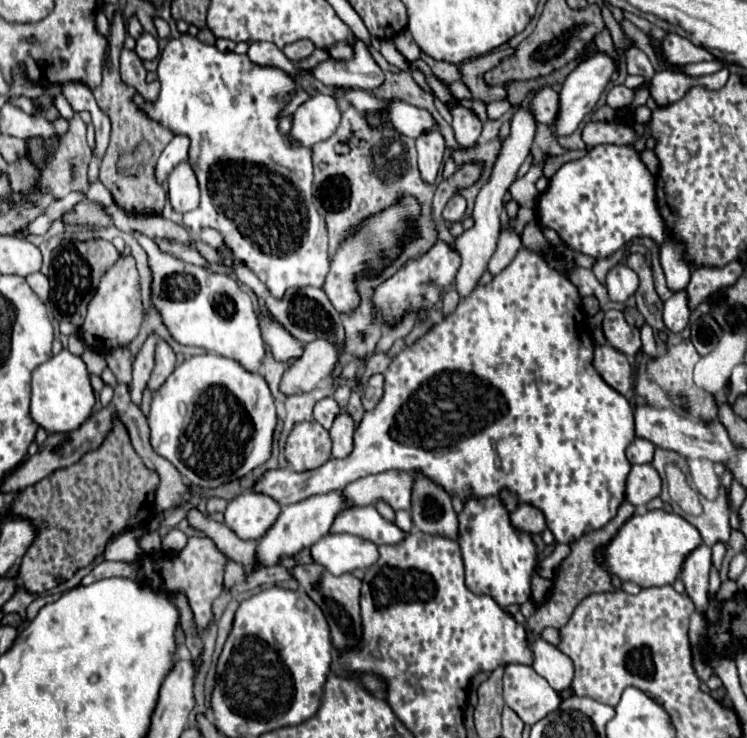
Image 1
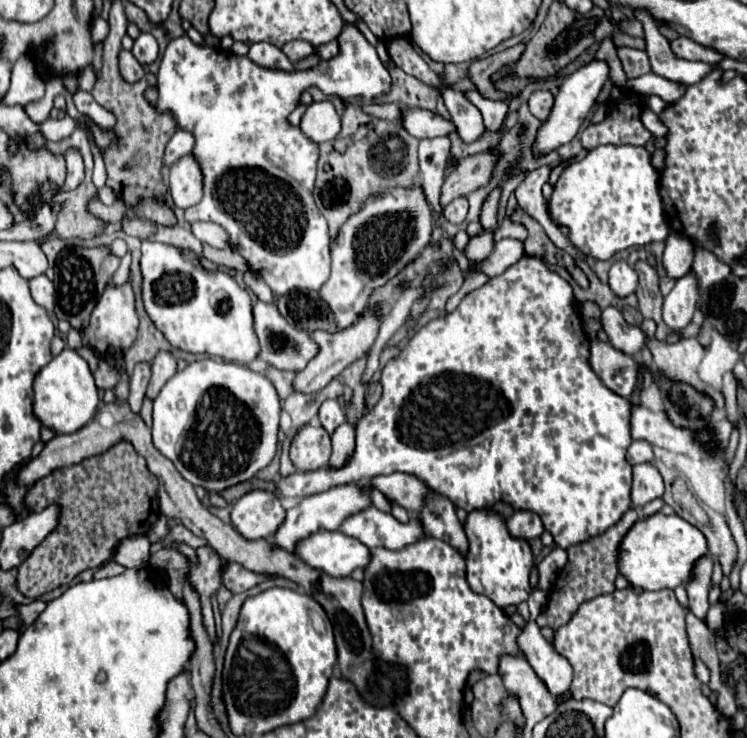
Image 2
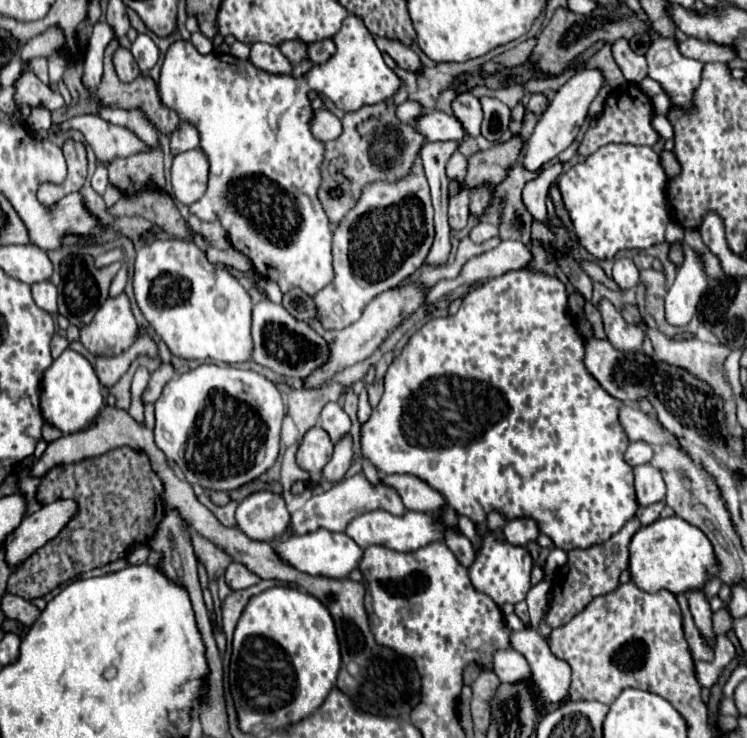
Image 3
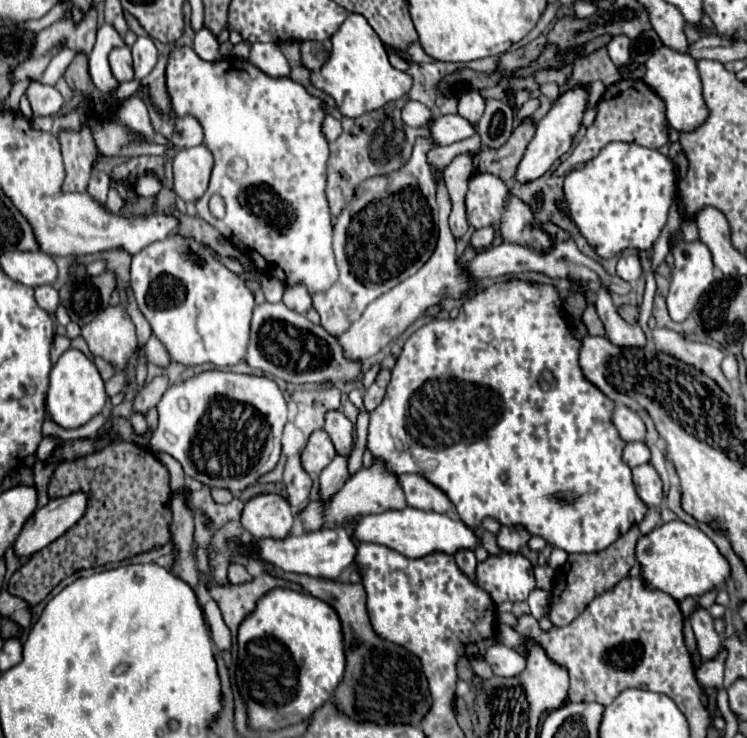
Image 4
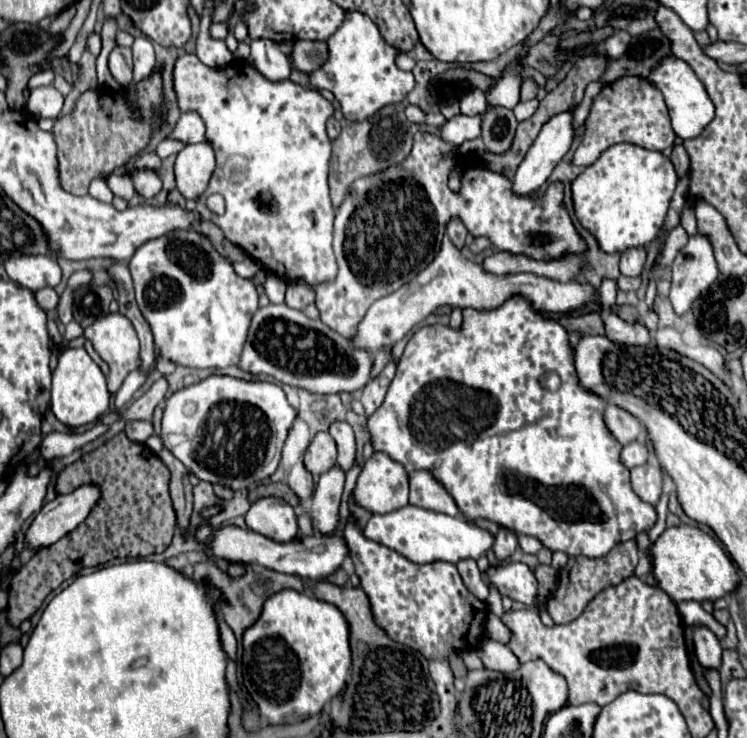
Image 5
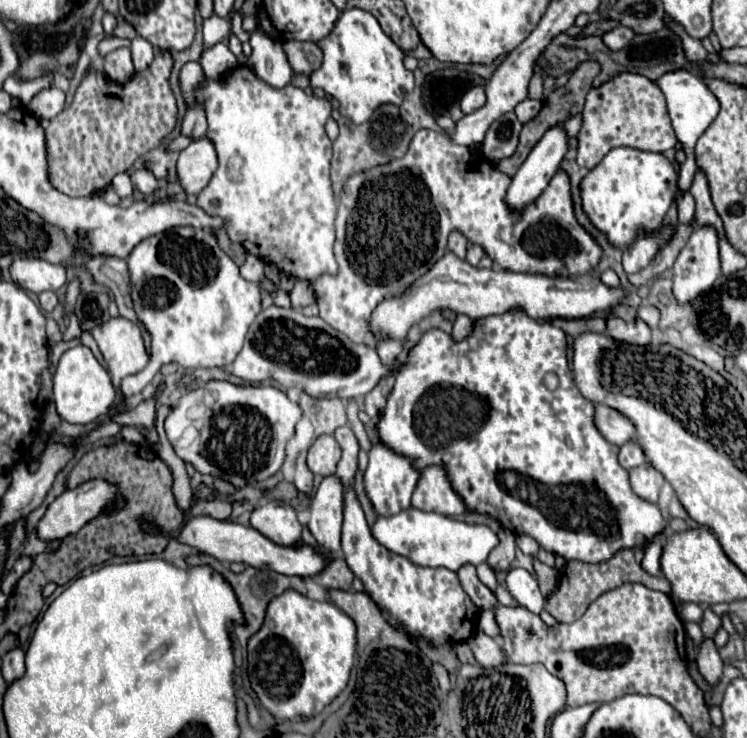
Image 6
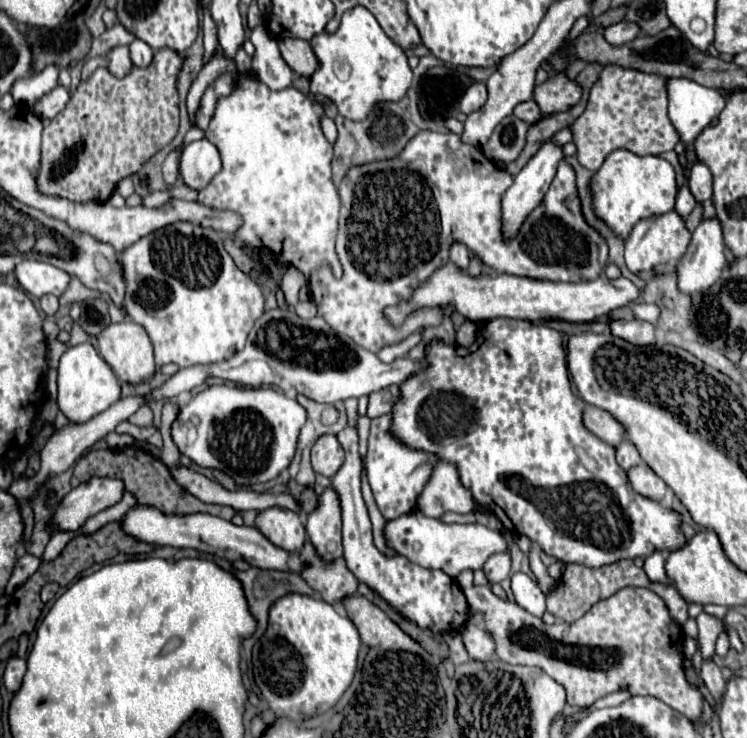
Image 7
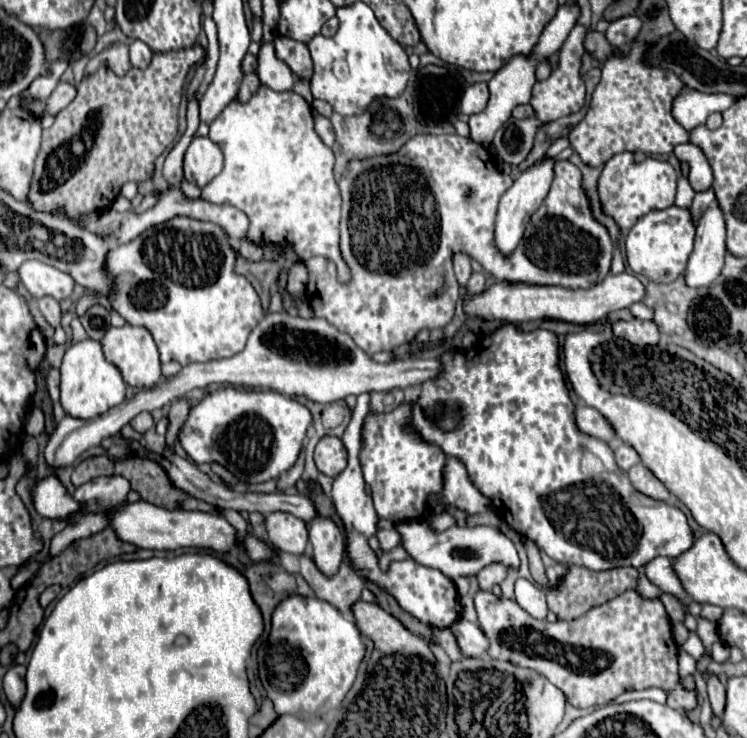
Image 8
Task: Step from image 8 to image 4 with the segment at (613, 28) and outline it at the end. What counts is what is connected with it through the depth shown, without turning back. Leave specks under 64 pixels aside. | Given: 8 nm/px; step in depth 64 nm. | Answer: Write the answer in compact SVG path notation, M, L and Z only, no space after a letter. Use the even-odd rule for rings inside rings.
M620 34L608 42L608 54L616 66L624 66L630 60L630 38Z

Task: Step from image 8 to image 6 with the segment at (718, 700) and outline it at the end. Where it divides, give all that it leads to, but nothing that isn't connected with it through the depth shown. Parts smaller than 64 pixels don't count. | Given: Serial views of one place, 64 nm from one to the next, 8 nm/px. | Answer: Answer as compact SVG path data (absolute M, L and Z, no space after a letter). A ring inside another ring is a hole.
M702 642L702 648L696 656L696 664L700 674L704 676L704 680L716 688L720 678L722 678L722 670L724 670L724 662L718 656L718 648L714 646L714 642Z

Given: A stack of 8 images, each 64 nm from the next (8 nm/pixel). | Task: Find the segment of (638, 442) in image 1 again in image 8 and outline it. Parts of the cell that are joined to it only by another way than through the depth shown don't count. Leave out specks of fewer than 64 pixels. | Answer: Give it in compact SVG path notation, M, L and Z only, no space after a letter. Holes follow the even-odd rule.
M620 444L620 446L614 450L614 454L616 454L616 464L618 464L622 470L628 470L628 468L632 468L634 464L640 462L638 452L636 452L630 444Z

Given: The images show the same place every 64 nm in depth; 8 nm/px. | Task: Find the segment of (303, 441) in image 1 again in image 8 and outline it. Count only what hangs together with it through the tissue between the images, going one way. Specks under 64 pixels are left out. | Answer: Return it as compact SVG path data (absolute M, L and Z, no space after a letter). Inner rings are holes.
M324 436L314 450L316 466L326 476L338 476L348 464L348 452L340 438Z

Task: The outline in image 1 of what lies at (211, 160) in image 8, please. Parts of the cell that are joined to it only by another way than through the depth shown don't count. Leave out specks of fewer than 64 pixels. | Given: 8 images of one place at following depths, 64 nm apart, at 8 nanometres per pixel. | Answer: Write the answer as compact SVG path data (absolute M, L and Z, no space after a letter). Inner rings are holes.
M180 162L168 176L168 198L176 212L194 210L200 202L200 188L190 162Z

